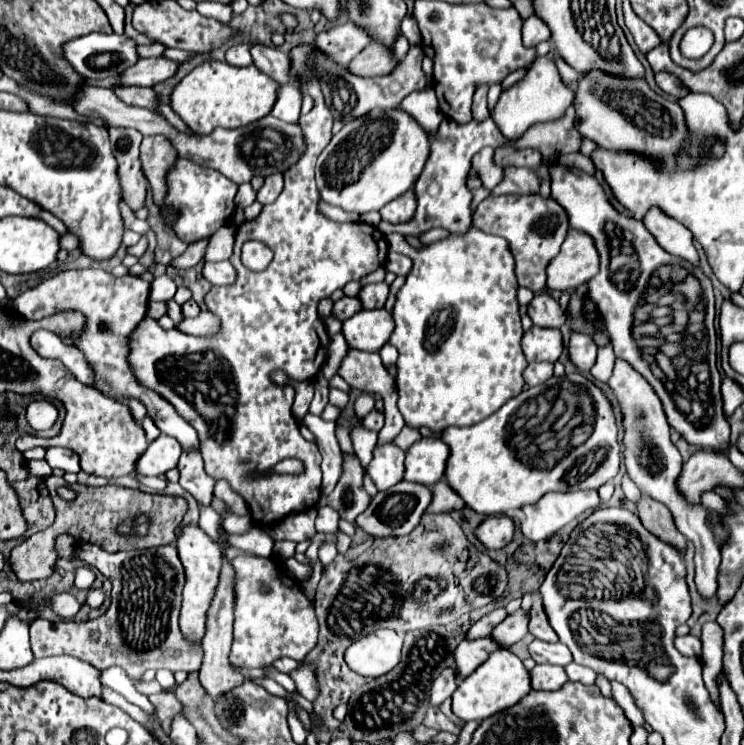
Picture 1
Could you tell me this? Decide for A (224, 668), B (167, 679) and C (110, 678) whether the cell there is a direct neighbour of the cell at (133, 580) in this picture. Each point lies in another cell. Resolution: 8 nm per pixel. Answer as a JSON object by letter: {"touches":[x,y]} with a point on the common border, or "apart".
{"A":{"touches":[202,658]},"B":{"touches":[166,669]},"C":{"touches":[123,669]}}

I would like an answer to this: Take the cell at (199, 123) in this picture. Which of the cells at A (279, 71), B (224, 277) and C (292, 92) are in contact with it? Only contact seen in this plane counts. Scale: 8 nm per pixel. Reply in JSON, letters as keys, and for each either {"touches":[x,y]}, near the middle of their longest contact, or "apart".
{"A":{"touches":[267,74]},"B":"apart","C":{"touches":[275,100]}}

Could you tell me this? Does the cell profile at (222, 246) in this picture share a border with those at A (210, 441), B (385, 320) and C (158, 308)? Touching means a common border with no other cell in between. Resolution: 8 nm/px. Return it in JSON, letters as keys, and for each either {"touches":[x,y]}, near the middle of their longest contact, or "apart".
{"A":{"touches":[233,243]},"B":"apart","C":"apart"}

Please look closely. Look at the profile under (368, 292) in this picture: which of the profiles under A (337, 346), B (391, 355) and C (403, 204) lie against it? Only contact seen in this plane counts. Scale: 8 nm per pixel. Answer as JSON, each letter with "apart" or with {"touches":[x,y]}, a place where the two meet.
{"A":"apart","B":"apart","C":"apart"}

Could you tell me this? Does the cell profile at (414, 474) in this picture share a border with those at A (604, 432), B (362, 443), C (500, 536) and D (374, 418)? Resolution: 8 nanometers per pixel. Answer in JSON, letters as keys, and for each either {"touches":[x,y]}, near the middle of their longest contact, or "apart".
{"A":{"touches":[448,455]},"B":"apart","C":"apart","D":"apart"}

